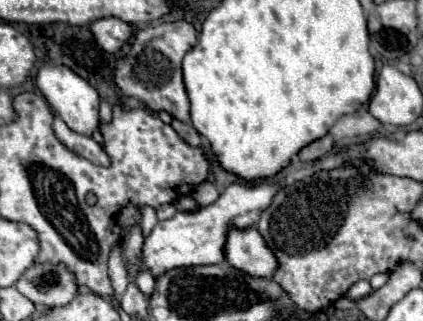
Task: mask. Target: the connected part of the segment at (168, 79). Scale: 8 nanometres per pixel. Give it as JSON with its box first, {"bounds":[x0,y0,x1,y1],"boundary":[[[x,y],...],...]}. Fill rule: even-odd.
{"bounds":[110,22,198,124],"boundary":[[[164,22],[158,26],[142,28],[134,34],[134,42],[126,58],[110,62],[114,70],[114,82],[128,98],[136,98],[150,112],[168,112],[172,118],[188,124],[188,96],[182,82],[182,58],[198,42],[196,30],[188,22]]]}

